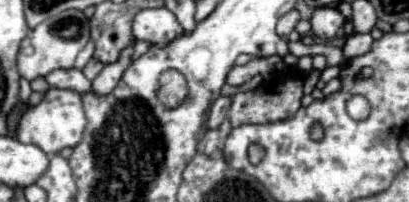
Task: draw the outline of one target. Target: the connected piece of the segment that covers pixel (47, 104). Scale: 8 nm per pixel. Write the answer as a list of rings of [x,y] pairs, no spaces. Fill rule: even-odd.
[[[51,88],[47,90],[45,98],[37,106],[29,108],[19,120],[17,140],[23,144],[37,144],[43,152],[55,154],[65,146],[71,146],[71,148],[77,146],[77,142],[81,142],[83,128],[85,128],[85,114],[81,106],[81,96],[73,90]]]

